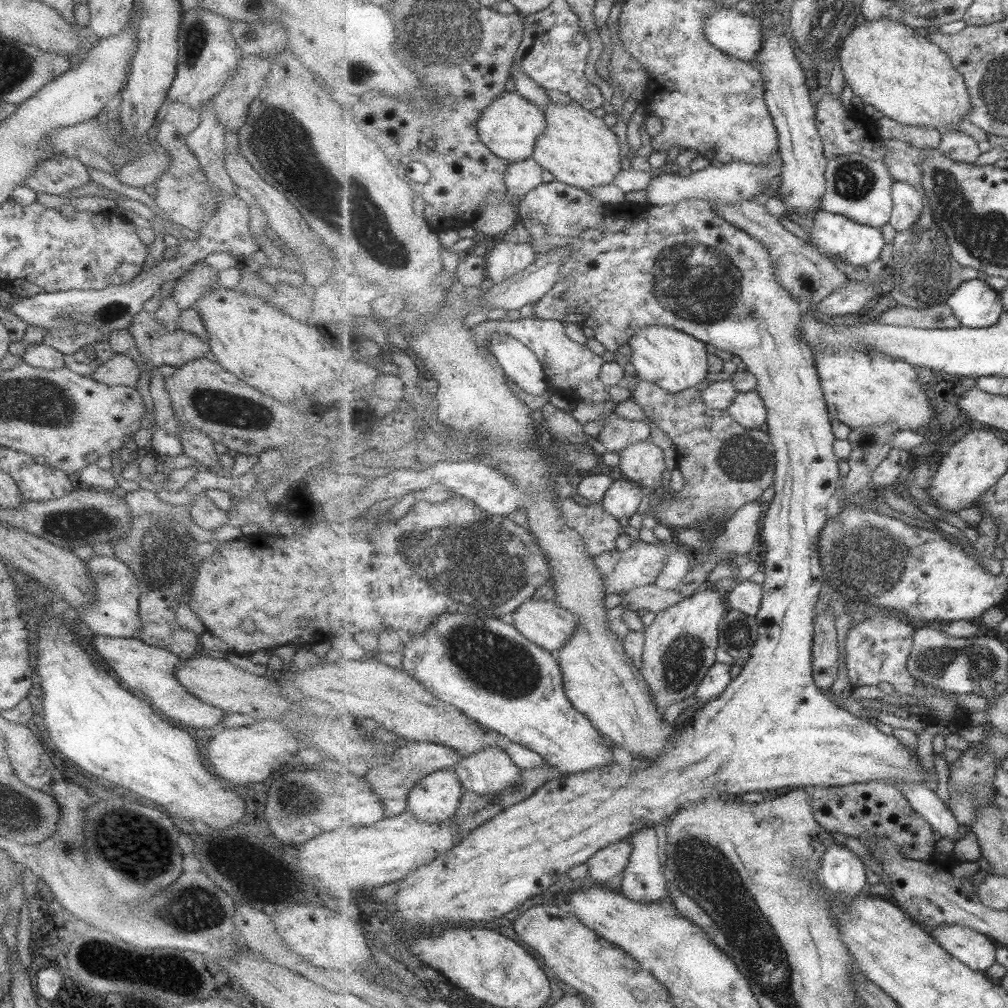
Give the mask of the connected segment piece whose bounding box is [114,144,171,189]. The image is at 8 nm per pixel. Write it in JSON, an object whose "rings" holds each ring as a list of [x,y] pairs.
{"rings":[[[157,144],[154,150],[145,153],[141,158],[126,162],[114,175],[119,182],[139,189],[147,184],[152,185],[169,168],[170,161],[170,154]]]}

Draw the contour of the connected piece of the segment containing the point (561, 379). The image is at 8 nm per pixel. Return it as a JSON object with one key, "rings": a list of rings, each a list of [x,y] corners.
{"rings":[[[533,316],[518,318],[513,321],[493,320],[483,321],[472,327],[477,340],[490,350],[490,338],[493,333],[505,333],[519,339],[523,344],[533,349],[533,352],[544,364],[548,382],[557,391],[575,405],[600,405],[609,401],[608,386],[601,380],[602,368],[606,362],[585,344],[579,344],[565,335],[565,323],[560,320],[543,320]]]}

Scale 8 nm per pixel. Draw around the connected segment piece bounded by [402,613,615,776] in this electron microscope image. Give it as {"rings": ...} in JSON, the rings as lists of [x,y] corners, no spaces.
{"rings":[[[467,613],[441,615],[439,619],[434,620],[434,623],[424,633],[415,635],[414,637],[408,636],[403,642],[402,653],[402,669],[409,673],[409,676],[413,676],[415,680],[425,685],[425,689],[432,692],[439,700],[456,706],[461,712],[464,712],[469,718],[476,720],[487,730],[490,729],[506,737],[507,741],[516,742],[517,744],[521,744],[538,752],[545,758],[549,765],[558,767],[560,775],[567,776],[573,773],[592,771],[593,769],[608,767],[611,763],[615,762],[611,755],[612,748],[609,748],[608,744],[604,742],[603,735],[597,730],[592,720],[589,720],[589,717],[585,716],[585,713],[579,712],[579,710],[574,707],[572,701],[569,700],[568,693],[564,686],[564,675],[560,667],[560,662],[551,654],[551,651],[541,648],[541,645],[535,644],[533,641],[530,641],[528,637],[523,636],[514,624],[505,624],[505,622],[499,621],[498,618],[480,617]]]}

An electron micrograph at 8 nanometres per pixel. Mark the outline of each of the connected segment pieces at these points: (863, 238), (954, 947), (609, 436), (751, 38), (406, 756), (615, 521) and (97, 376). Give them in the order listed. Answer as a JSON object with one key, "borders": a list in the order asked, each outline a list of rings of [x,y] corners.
{"borders":[[[[819,211],[813,216],[813,228],[807,231],[810,242],[821,252],[832,254],[836,259],[846,264],[866,268],[871,262],[879,260],[883,248],[885,248],[885,238],[881,234],[880,228],[859,224],[851,220],[848,216],[834,212]]],[[[944,924],[936,928],[927,928],[928,933],[962,963],[969,968],[985,972],[997,964],[996,941],[968,926]]],[[[615,411],[600,420],[605,426],[598,434],[597,440],[605,446],[607,452],[618,453],[626,446],[649,441],[651,436],[651,426],[645,421],[627,420],[615,414]]],[[[720,6],[706,20],[706,33],[716,48],[730,56],[753,63],[759,68],[757,55],[764,47],[762,22],[751,13],[744,14],[735,6]]],[[[402,742],[390,761],[379,766],[363,769],[372,789],[381,795],[388,815],[398,815],[408,810],[409,793],[428,774],[441,769],[449,769],[460,762],[461,756],[453,747],[436,742]]],[[[573,499],[556,500],[567,528],[581,536],[585,548],[595,557],[617,549],[617,538],[624,534],[619,518],[611,516],[602,504],[581,505]]],[[[116,352],[109,357],[109,360],[95,368],[88,377],[107,386],[121,384],[134,387],[140,375],[141,371],[135,362],[131,361],[128,356]]]]}

